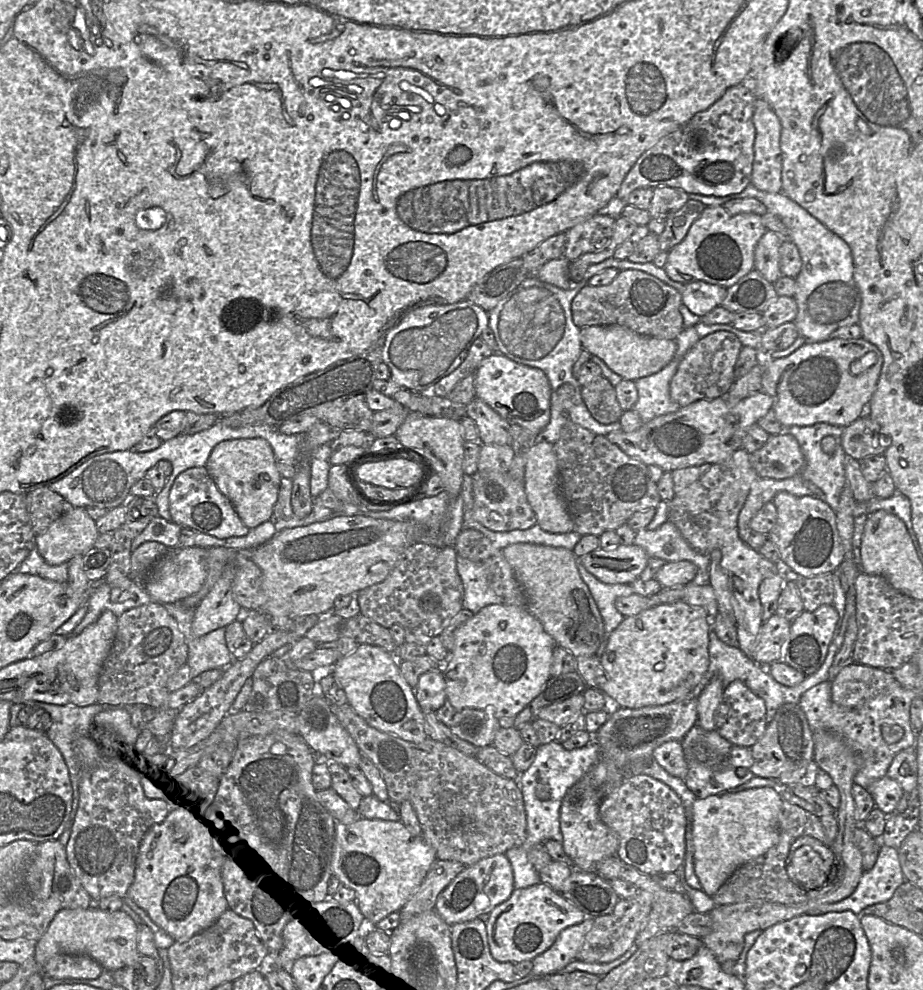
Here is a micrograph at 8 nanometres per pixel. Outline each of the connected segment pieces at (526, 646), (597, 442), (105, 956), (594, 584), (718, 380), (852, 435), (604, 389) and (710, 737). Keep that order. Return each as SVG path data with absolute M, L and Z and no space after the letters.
M492 604L482 608L471 619L467 620L464 624L458 627L454 633L454 649L450 652L449 658L446 662L439 666L439 669L443 672L445 684L446 684L446 696L451 705L457 711L464 708L474 708L480 710L491 710L494 716L500 721L512 721L525 707L527 707L531 701L541 692L542 687L551 677L551 664L553 650L556 647L556 642L548 634L542 623L533 616L527 608L521 608L513 605L506 604Z
M567 422L560 438L553 444L559 470L559 486L574 524L573 532L599 537L605 531L616 530L638 511L655 508L661 502L657 484L651 479L648 465L627 455L606 436L598 435L578 424Z
M100 908L62 909L43 936L36 942L34 959L40 967L58 954L82 954L95 960L103 970L113 972L140 963L137 950L138 930L135 922L123 911L105 912Z
M580 560L577 562L577 568L602 616L605 629L603 639L609 639L610 634L625 618L616 609L615 600L618 597L631 595L634 591L629 584L606 584L601 582L586 570Z
M717 331L700 338L679 363L670 382L671 399L685 407L698 400L725 397L736 382L734 369L742 347L739 338L728 331Z
M859 417L844 427L839 442L847 457L860 460L870 455L883 454L888 447L883 447L878 437L880 426L870 417Z
M604 376L582 387L582 399L595 420L608 425L620 420L623 410L615 387Z
M696 724L680 742L688 766L684 782L697 798L728 792L754 777L751 749L730 743L716 730L707 731Z

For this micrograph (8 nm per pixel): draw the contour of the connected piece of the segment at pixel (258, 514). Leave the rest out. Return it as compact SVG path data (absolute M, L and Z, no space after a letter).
M256 437L224 440L213 448L205 467L247 527L253 529L271 520L282 476L277 469L273 449L265 439Z

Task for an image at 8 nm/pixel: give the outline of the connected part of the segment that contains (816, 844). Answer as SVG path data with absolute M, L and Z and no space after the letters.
M801 836L790 847L786 870L796 885L812 890L827 880L835 862L830 847L812 836Z

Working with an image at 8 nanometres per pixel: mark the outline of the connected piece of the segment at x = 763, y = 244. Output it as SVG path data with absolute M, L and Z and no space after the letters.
M767 230L758 241L754 251L754 269L769 282L775 283L782 275L779 249L783 238Z

